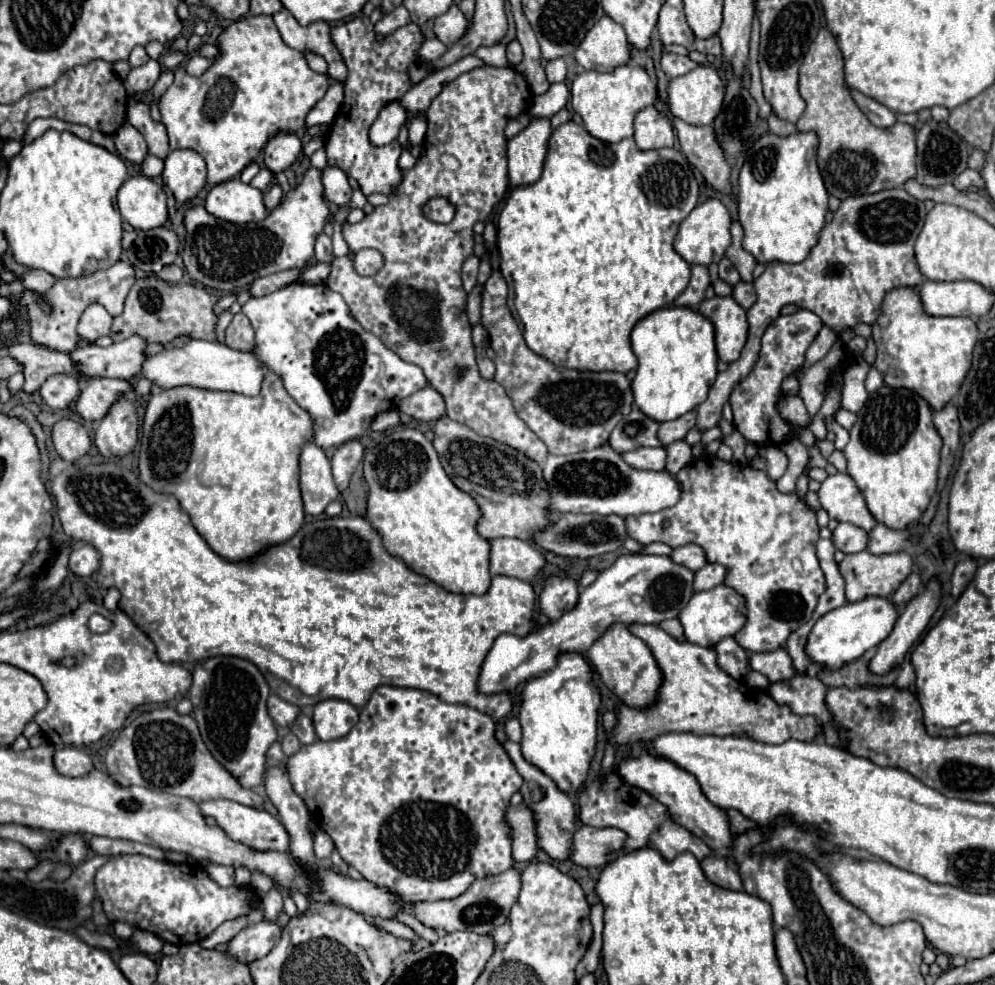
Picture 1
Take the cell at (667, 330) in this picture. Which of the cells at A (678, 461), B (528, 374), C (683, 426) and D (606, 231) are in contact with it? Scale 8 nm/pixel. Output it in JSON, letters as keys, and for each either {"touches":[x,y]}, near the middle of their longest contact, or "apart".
{"A":"apart","B":{"touches":[632,394]},"C":{"touches":[679,417]},"D":{"touches":[632,330]}}

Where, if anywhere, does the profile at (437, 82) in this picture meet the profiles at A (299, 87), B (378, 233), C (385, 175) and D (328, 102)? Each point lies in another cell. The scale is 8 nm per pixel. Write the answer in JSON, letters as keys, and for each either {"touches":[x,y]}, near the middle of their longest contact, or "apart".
{"A":"apart","B":{"touches":[450,82]},"C":{"touches":[404,92]},"D":"apart"}

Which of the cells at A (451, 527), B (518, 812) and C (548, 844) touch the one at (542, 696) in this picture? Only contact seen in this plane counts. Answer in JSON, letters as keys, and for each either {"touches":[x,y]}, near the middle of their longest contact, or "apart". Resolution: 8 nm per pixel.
{"A":"apart","B":"apart","C":{"touches":[542,771]}}

